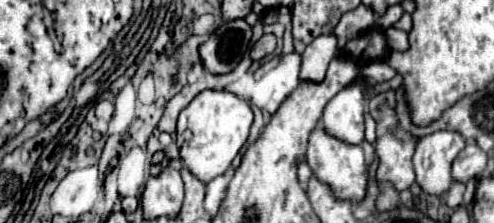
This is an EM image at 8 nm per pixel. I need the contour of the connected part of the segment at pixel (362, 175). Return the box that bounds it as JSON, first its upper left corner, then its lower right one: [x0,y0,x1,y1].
[307,126,367,200]

